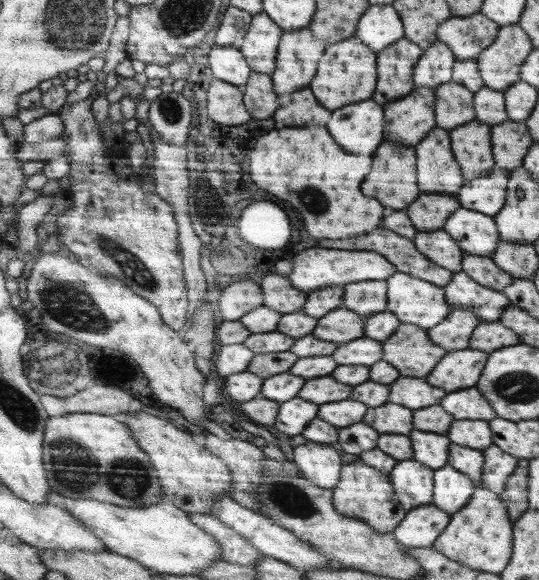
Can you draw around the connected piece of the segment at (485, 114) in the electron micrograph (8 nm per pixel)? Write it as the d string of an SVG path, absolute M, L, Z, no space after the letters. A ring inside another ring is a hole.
M480 88L473 93L473 105L475 110L475 120L491 125L509 120L505 109L505 92L492 90L491 88Z

